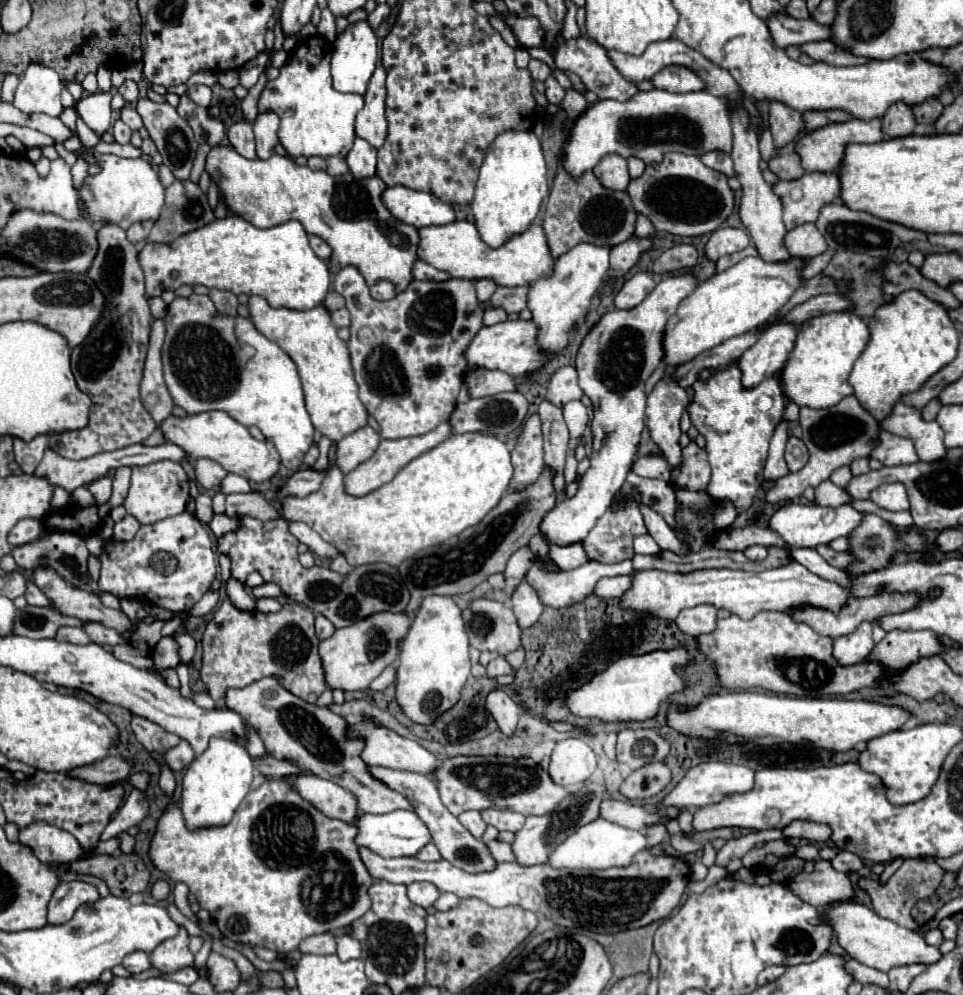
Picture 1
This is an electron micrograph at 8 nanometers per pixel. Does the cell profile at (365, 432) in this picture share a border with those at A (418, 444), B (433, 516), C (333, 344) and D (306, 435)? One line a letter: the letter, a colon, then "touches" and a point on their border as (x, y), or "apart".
A: touches (366, 459)
B: touches (340, 468)
C: touches (352, 432)
D: apart

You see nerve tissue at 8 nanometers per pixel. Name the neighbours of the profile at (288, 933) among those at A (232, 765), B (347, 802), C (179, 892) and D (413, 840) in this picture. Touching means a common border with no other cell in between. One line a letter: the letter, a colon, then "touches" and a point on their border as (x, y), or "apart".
A: touches (202, 826)
B: touches (314, 805)
C: touches (184, 884)
D: touches (355, 834)

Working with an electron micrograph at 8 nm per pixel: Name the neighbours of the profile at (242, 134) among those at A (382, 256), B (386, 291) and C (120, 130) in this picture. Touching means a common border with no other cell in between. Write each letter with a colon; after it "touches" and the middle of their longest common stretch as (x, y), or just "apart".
A: touches (240, 153)
B: apart
C: apart

